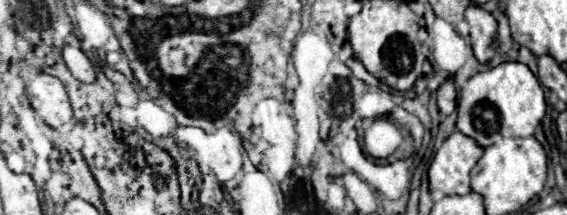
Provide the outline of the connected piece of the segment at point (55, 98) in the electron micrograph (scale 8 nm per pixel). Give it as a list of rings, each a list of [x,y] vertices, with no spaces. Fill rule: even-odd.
[[[38,74],[26,86],[26,94],[34,112],[50,128],[60,128],[62,124],[72,120],[72,106],[68,102],[66,88],[58,78],[50,74]]]

